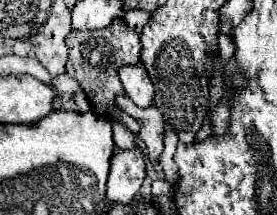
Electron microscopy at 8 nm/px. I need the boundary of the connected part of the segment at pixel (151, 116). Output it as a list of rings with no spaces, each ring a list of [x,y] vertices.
[[[126,94],[118,96],[116,98],[118,106],[130,114],[132,118],[136,118],[136,122],[140,124],[140,138],[146,142],[146,148],[148,148],[148,156],[150,156],[150,162],[156,164],[158,162],[158,156],[162,154],[164,150],[164,118],[162,114],[158,112],[156,106],[150,106],[146,110],[138,108],[136,104],[132,104],[132,100],[128,100]]]

